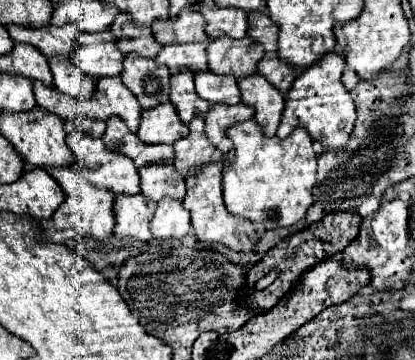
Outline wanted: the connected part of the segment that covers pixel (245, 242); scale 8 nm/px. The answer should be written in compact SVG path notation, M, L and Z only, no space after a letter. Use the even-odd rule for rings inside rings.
M217 161L215 165L207 165L207 169L199 169L199 173L191 173L191 177L187 177L185 181L187 181L187 195L183 199L183 205L187 207L187 211L191 211L191 223L197 239L201 243L221 243L237 253L251 253L259 241L259 235L251 221L227 213L221 195L223 163Z

